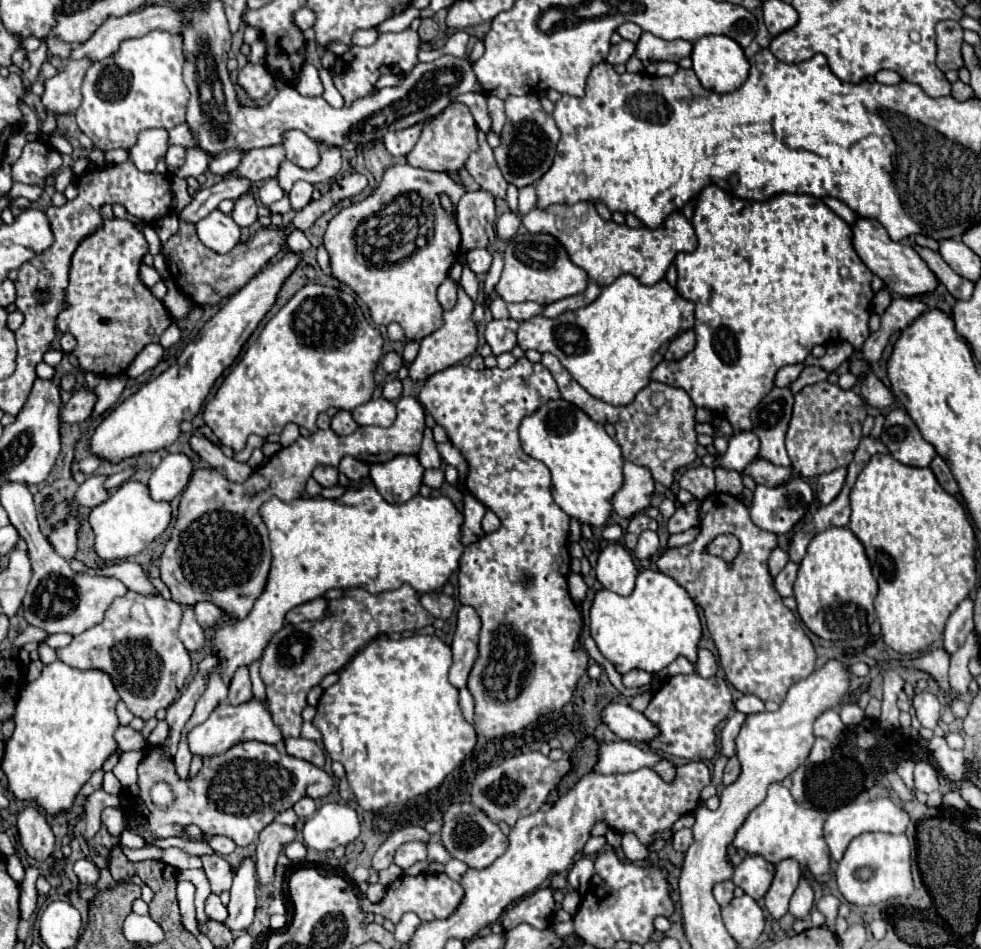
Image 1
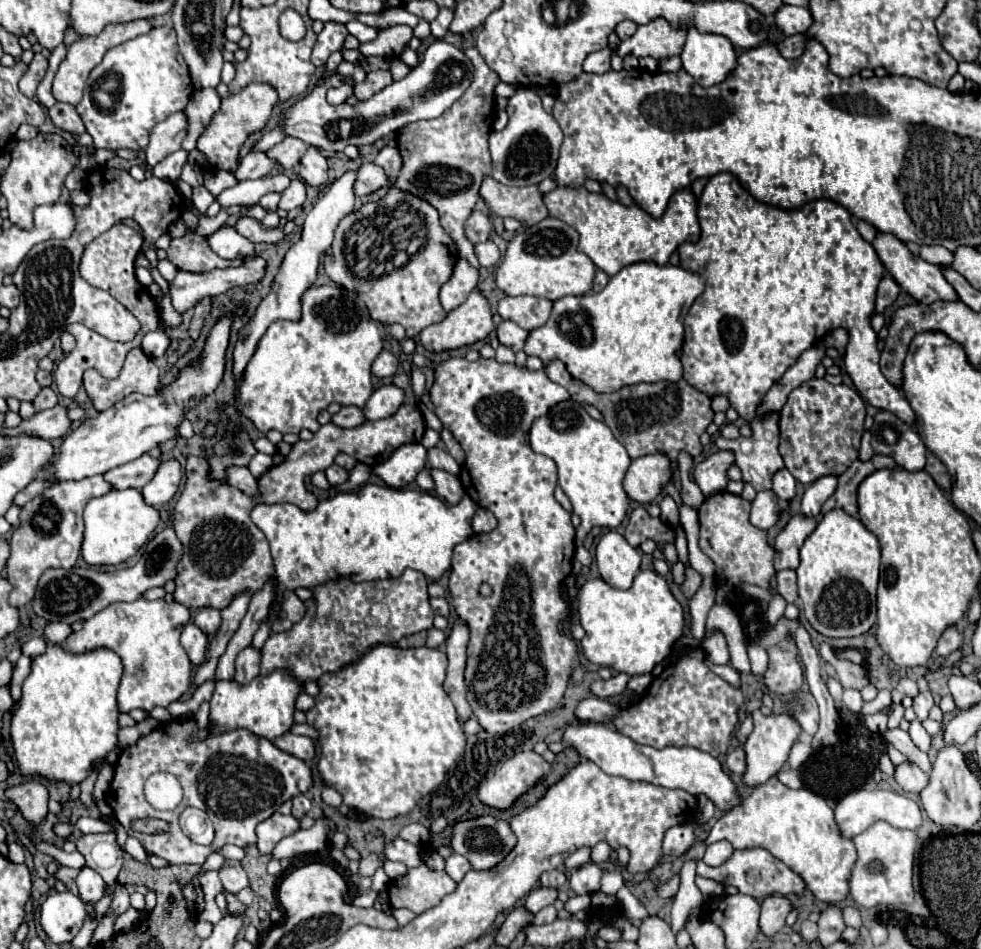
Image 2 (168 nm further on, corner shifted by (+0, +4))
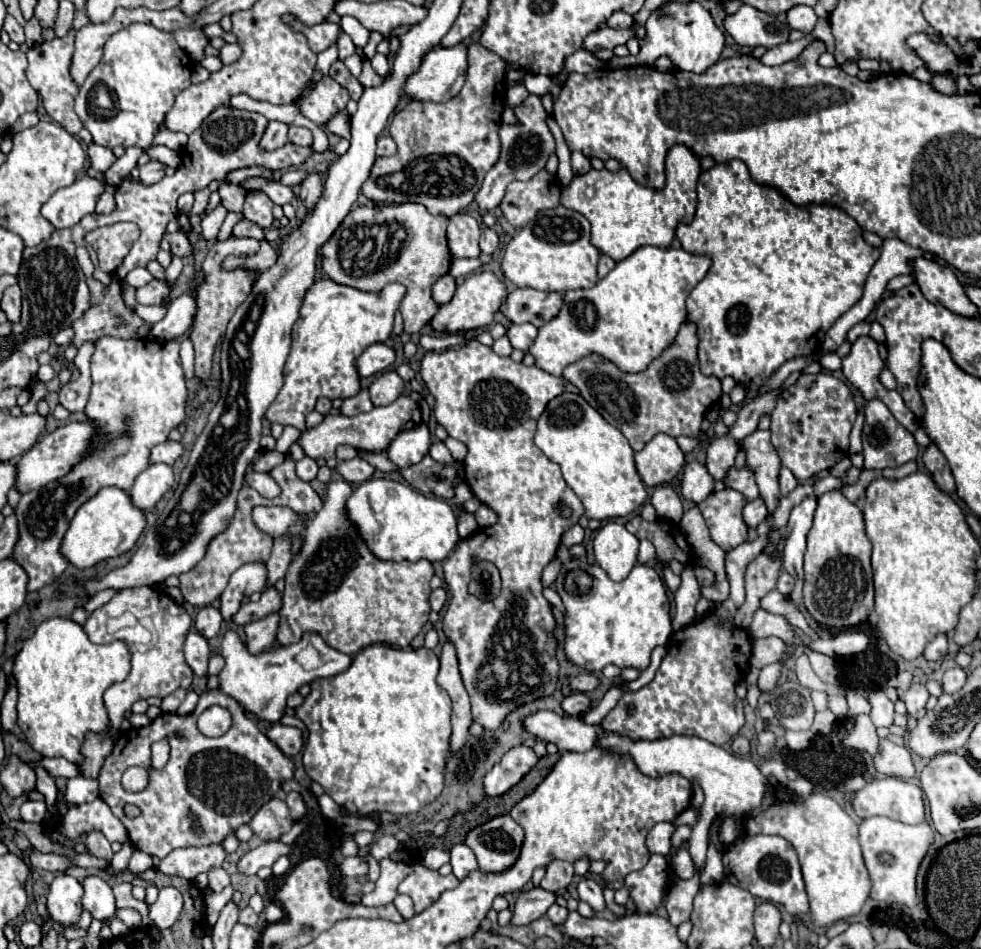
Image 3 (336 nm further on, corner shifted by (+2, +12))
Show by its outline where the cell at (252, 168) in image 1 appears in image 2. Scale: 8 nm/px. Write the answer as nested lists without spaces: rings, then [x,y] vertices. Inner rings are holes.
[[[284,137],[278,145],[274,145],[272,149],[266,151],[266,155],[270,155],[270,159],[274,159],[276,165],[280,165],[284,171],[290,171],[294,165],[298,165],[300,157],[306,151],[306,143],[302,143],[300,139],[294,137]]]

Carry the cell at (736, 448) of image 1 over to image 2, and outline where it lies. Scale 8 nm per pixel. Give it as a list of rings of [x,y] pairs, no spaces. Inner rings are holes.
[[[718,451],[710,457],[706,457],[702,463],[694,469],[694,481],[702,489],[702,493],[708,497],[712,493],[724,491],[728,483],[728,469],[734,465],[734,453],[732,451]]]

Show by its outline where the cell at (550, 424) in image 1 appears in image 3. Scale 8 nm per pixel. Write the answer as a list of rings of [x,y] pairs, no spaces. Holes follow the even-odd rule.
[[[562,393],[548,403],[538,419],[534,441],[550,461],[560,465],[564,481],[580,497],[588,519],[606,521],[626,517],[648,499],[628,439],[578,393]]]

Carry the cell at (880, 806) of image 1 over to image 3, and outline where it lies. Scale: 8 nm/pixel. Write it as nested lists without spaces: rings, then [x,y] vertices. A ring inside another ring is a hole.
[[[882,777],[854,793],[852,807],[858,817],[884,815],[908,825],[924,821],[922,789],[898,777]]]

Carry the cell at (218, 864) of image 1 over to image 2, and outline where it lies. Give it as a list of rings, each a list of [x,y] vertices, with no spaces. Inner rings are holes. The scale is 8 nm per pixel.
[[[224,865],[222,869],[218,869],[218,875],[220,875],[224,889],[230,893],[238,893],[240,889],[248,887],[248,877],[242,867],[226,867]]]

